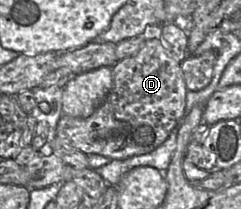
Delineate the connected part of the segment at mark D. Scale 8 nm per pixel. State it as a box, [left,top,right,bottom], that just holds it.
[55,32,188,159]

